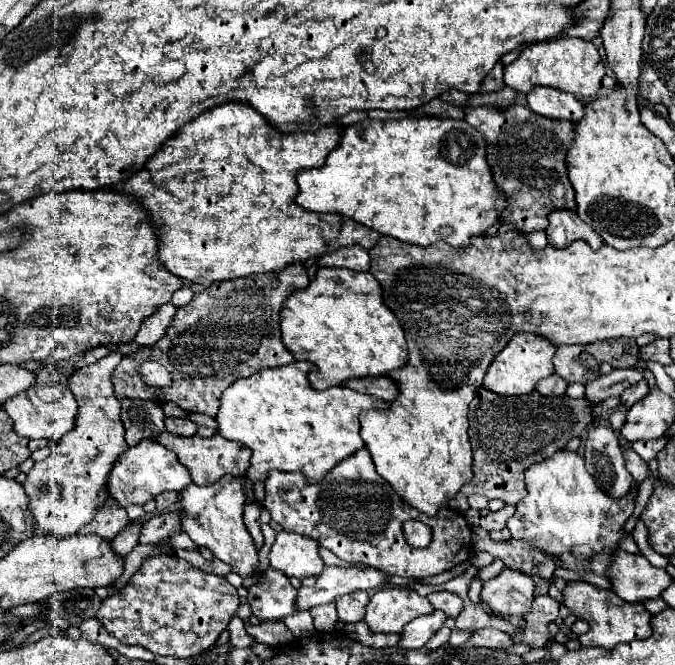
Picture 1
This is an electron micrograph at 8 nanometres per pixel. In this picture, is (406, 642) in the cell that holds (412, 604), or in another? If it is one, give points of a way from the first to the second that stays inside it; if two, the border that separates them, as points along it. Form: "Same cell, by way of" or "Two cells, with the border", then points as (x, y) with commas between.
Two cells, with the border (400, 635), (404, 632), (404, 627), (409, 622), (415, 621), (424, 615), (433, 614), (436, 609)

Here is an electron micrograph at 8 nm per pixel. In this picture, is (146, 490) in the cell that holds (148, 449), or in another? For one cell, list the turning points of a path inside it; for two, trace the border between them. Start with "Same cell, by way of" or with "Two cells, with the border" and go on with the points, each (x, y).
Same cell, by way of (148, 469)

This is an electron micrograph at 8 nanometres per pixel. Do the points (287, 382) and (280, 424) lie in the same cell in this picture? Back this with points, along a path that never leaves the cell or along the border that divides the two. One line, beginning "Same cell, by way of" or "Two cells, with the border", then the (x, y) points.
Same cell, by way of (280, 403)

